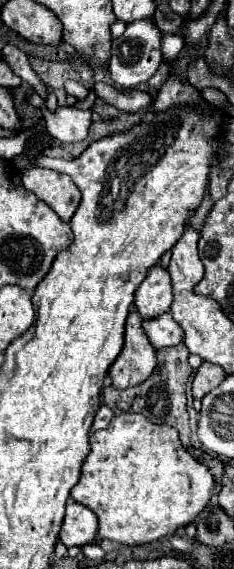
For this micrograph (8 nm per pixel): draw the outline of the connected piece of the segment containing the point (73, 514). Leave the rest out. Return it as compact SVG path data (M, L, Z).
M69 503L59 531L59 539L67 547L83 547L97 537L97 517L89 507Z

